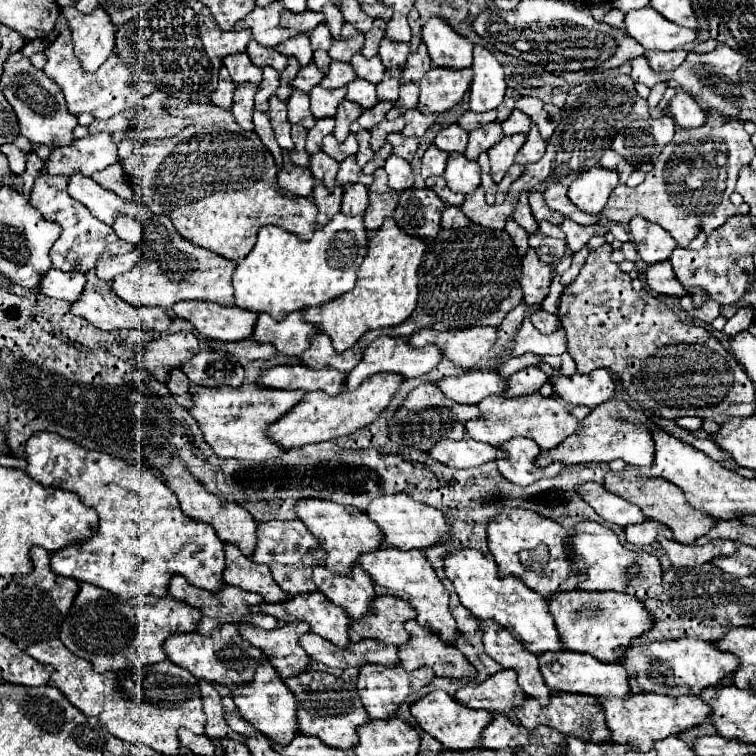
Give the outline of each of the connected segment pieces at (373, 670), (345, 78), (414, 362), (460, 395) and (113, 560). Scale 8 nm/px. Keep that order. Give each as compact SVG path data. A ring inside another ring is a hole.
M363 664L359 668L357 678L357 692L361 698L361 704L365 706L369 718L391 718L401 702L405 702L407 694L417 692L421 686L425 686L433 678L431 668L417 668L415 672L407 672L405 668L397 666L379 666L379 664Z
M333 60L333 62L329 64L329 70L327 70L325 78L321 80L321 86L323 86L323 88L339 88L339 86L347 86L347 84L353 82L355 78L357 78L357 76L355 76L351 64Z
M379 336L377 340L373 340L365 352L363 352L363 358L361 362L347 374L347 382L345 382L345 388L347 390L355 390L357 386L361 386L369 376L377 374L377 372L397 372L397 374L403 374L405 378L417 378L417 376L423 376L427 372L431 372L439 360L443 358L443 352L437 344L427 344L423 348L413 348L411 344L407 344L403 338L391 338L391 336Z
M473 370L473 372L465 372L463 376L457 378L449 378L449 380L441 380L437 382L437 386L443 390L443 394L455 402L461 404L479 404L485 396L491 394L501 394L507 388L507 376L501 376L497 370Z
M35 432L25 444L25 472L39 484L55 486L61 490L73 490L79 494L85 506L91 506L99 514L99 526L85 542L73 542L51 554L51 568L59 576L71 576L79 582L89 582L113 592L119 598L137 598L145 594L165 596L167 584L173 574L183 574L193 586L217 592L223 586L223 542L213 532L211 524L189 520L181 508L175 492L141 466L127 464L125 460L95 452L79 446L73 440L57 436L53 432Z

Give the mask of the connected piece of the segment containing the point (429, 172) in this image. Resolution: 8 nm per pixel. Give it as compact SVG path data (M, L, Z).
M429 144L429 148L425 150L425 154L423 154L423 158L421 158L421 176L423 176L423 178L429 178L429 176L433 176L433 174L441 176L443 170L445 170L447 156L449 156L449 152L443 152L443 150L439 150L437 146Z

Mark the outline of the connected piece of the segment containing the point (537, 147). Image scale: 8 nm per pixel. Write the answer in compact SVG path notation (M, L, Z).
M531 124L531 130L527 134L527 142L523 144L523 148L517 152L515 162L519 164L529 164L529 162L537 162L541 160L543 152L545 152L545 140L541 138L541 134L537 132L537 124Z

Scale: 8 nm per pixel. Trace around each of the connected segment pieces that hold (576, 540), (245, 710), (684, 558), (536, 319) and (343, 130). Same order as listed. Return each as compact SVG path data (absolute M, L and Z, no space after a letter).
M593 520L577 522L571 536L571 552L573 552L573 558L571 558L573 566L579 572L587 574L587 580L577 584L581 590L599 590L599 592L613 590L613 592L635 596L639 600L647 600L661 594L659 558L645 550L641 552L627 550L625 546L621 546L617 534L607 526L601 526Z
M269 660L259 662L255 678L249 684L241 684L241 686L233 686L233 700L235 706L239 710L239 714L251 722L261 734L269 736L271 740L279 742L279 744L289 744L289 740L293 740L293 736L297 734L297 720L295 720L295 696L293 692L289 692L289 688L285 688L283 680L279 678L279 674L275 672L275 668L269 664Z
M659 536L657 542L667 550L673 566L701 566L701 564L711 562L715 558L713 544L687 546L687 544L679 544L675 540L667 540L663 536Z
M545 310L533 312L531 314L531 322L541 334L551 334L551 332L555 332L559 328L559 318L555 314L545 312Z
M343 100L339 106L337 106L337 114L335 114L335 130L333 130L333 136L337 140L345 140L347 134L349 134L349 124L353 120L357 120L361 116L363 108L351 100Z

